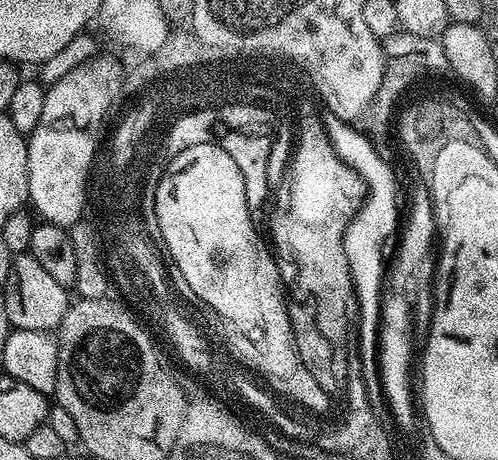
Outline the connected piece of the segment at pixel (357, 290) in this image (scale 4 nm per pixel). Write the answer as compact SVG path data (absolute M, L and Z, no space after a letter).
M328 110L322 111L321 122L324 124L325 132L328 134L329 143L332 145L334 152L340 157L342 163L349 168L355 169L360 174L361 180L366 186L366 198L358 208L356 215L348 226L344 236L344 253L347 254L348 266L354 273L354 293L363 298L363 308L365 308L365 324L363 324L363 350L365 350L365 364L373 364L373 320L375 320L375 305L381 302L381 280L385 278L385 268L383 272L383 252L385 242L392 236L396 226L399 210L397 208L397 180L390 166L381 158L377 152L378 148L374 141L366 134L355 130L352 123L339 118L334 112Z

